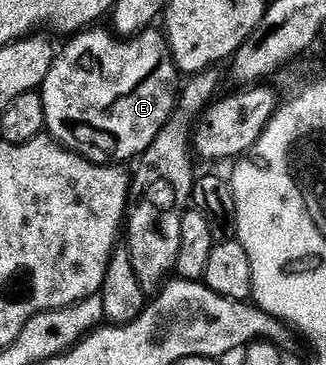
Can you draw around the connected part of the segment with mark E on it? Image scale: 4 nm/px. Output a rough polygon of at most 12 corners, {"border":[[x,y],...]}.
{"border":[[165,32],[73,34],[40,92],[45,132],[133,162],[180,90]]}

